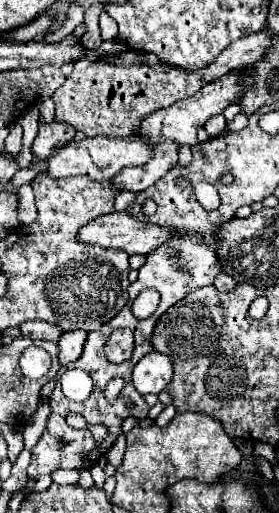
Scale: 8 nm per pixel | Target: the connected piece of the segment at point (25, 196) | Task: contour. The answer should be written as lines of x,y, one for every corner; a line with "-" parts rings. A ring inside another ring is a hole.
24,187
16,189
16,193
20,195
20,215
18,215
18,221
20,223
32,223
36,219
34,193
32,191
24,191

